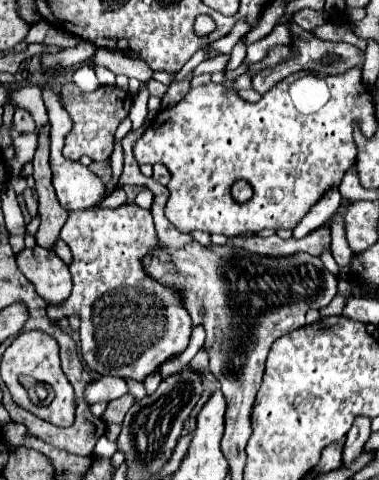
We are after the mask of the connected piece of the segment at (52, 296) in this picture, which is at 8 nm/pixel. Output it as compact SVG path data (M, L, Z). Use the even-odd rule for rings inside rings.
M43 247L23 249L17 255L17 265L35 285L37 295L47 301L47 305L63 305L63 299L71 295L73 283L69 267L55 253Z

